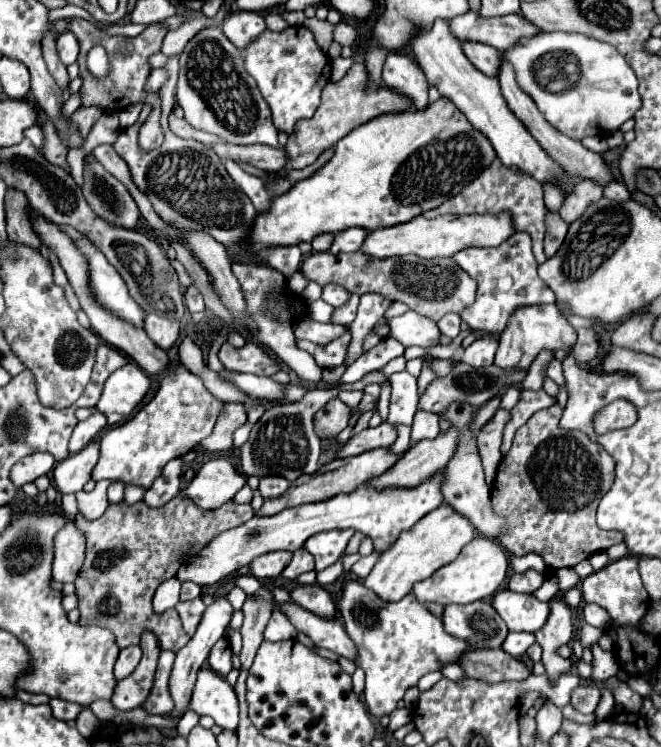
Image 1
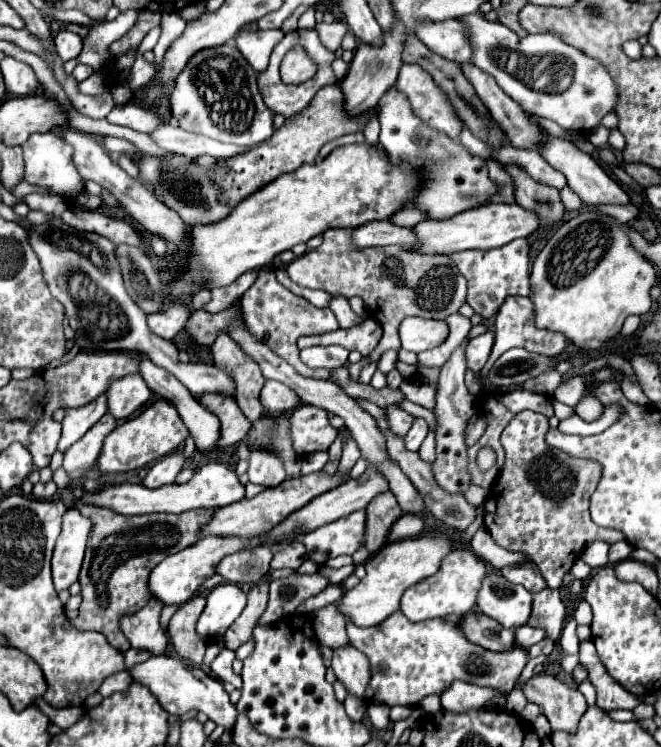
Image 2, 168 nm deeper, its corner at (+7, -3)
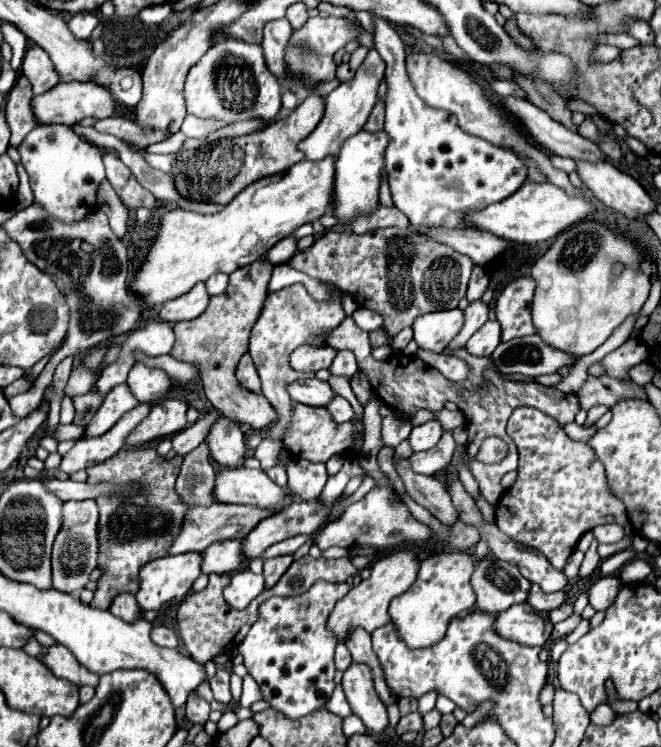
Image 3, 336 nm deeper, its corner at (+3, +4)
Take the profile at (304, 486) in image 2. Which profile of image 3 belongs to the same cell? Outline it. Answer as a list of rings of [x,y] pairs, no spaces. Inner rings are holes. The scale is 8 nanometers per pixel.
[[[212,504],[206,508],[190,508],[184,514],[184,524],[180,534],[176,536],[176,540],[172,542],[172,548],[168,550],[168,554],[186,554],[186,552],[204,552],[204,548],[208,548],[212,542],[218,540],[240,540],[244,538],[262,518],[268,518],[270,512],[268,510],[260,510],[260,508],[248,508],[248,506],[238,506],[238,504]]]

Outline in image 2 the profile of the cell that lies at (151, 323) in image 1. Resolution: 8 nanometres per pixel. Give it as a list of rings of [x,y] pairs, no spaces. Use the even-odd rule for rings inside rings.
[[[174,303],[164,311],[148,315],[148,327],[162,339],[174,339],[184,329],[188,317],[188,307],[184,307],[182,303]]]

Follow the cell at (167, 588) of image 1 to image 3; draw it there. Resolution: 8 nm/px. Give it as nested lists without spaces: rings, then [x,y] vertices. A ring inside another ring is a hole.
[[[122,592],[122,594],[114,596],[108,610],[110,610],[114,616],[126,620],[126,622],[138,620],[138,612],[140,612],[138,602],[136,602],[136,598],[134,598],[130,592]]]

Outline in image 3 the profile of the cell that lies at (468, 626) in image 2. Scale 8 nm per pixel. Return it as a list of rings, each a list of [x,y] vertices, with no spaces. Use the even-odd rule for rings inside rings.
[[[528,602],[516,604],[496,618],[496,632],[506,638],[514,640],[518,644],[526,646],[544,646],[548,642],[548,636],[552,634],[552,622],[548,620],[548,612],[536,612]]]

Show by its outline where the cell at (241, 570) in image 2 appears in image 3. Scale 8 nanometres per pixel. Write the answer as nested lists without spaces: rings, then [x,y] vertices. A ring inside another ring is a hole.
[[[224,540],[224,542],[216,542],[210,544],[210,548],[206,548],[202,552],[202,572],[204,574],[224,574],[224,572],[234,572],[240,570],[244,566],[248,566],[246,562],[242,562],[242,542],[240,540]]]

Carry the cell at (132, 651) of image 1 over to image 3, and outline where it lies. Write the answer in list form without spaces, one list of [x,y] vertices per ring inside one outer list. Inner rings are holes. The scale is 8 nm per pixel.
[[[154,626],[152,628],[152,642],[164,648],[178,648],[180,646],[180,638],[176,634],[174,628],[166,628],[166,626]]]

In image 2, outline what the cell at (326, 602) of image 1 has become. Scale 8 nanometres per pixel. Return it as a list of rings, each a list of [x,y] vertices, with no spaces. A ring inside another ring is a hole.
[[[330,603],[322,609],[316,609],[312,613],[312,619],[314,619],[316,637],[322,645],[336,649],[336,647],[342,647],[348,643],[346,619],[344,619],[344,615],[340,615],[338,603]]]

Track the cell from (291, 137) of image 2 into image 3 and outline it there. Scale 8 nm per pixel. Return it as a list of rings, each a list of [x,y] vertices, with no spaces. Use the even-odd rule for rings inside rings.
[[[308,94],[308,98],[286,118],[276,120],[258,132],[236,138],[222,138],[194,150],[180,150],[178,160],[170,170],[178,194],[194,202],[214,202],[226,206],[252,182],[286,172],[288,168],[304,160],[302,152],[298,150],[298,142],[304,140],[318,126],[322,114],[324,98]]]

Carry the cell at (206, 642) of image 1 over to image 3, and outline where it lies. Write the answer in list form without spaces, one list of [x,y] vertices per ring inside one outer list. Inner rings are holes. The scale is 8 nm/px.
[[[248,568],[232,574],[232,582],[224,588],[224,598],[232,608],[246,608],[252,598],[256,598],[264,590],[264,576],[252,574]]]

